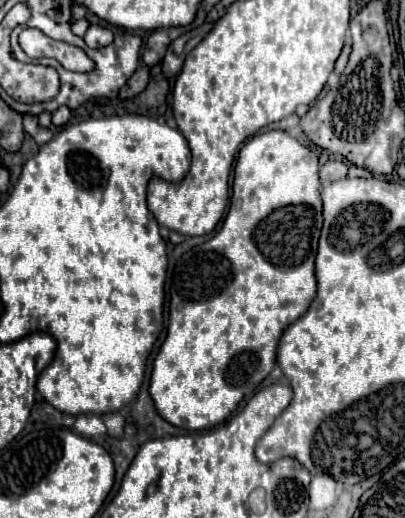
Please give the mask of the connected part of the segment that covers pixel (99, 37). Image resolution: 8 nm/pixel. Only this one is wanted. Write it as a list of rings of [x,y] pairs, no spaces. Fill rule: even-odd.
[[[91,25],[83,39],[89,47],[97,49],[97,47],[105,47],[105,45],[113,43],[113,33],[111,33],[111,29],[107,29],[103,25]]]

